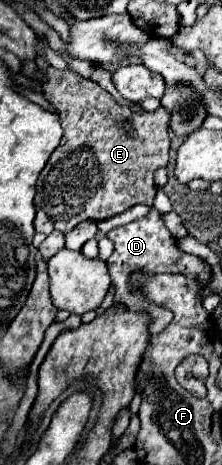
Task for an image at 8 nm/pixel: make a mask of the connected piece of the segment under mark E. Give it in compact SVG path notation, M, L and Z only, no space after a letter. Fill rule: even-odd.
M41 56L35 60L39 72L43 74L43 80L37 80L41 84L45 100L59 112L61 126L65 130L61 146L51 154L47 166L43 168L39 180L37 180L37 196L35 196L35 232L51 234L53 230L59 230L63 234L71 232L77 224L83 220L105 220L111 216L117 216L125 212L127 208L135 204L153 204L153 198L157 194L157 188L153 184L153 174L157 168L167 166L169 162L169 114L165 108L159 108L155 112L133 112L127 106L121 106L113 100L109 92L105 92L99 84L81 78L73 70L57 70L49 66ZM127 120L131 132L123 128L123 122Z

